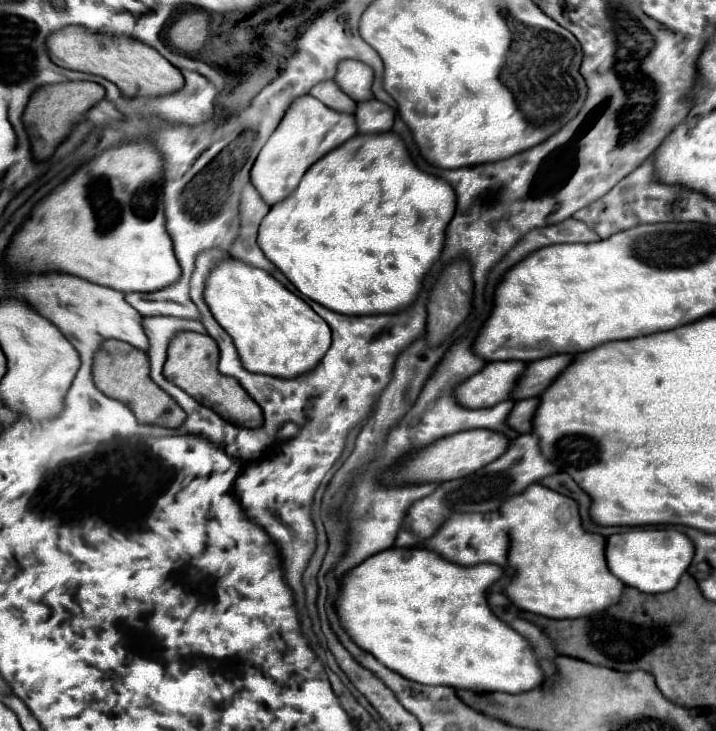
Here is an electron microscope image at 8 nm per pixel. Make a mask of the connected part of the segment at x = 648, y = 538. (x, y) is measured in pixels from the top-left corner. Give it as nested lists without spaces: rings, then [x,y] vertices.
[[[630,530],[622,534],[612,534],[606,544],[608,568],[618,576],[626,586],[638,588],[640,592],[658,594],[672,590],[680,576],[686,572],[694,558],[694,544],[690,538],[678,530]]]

